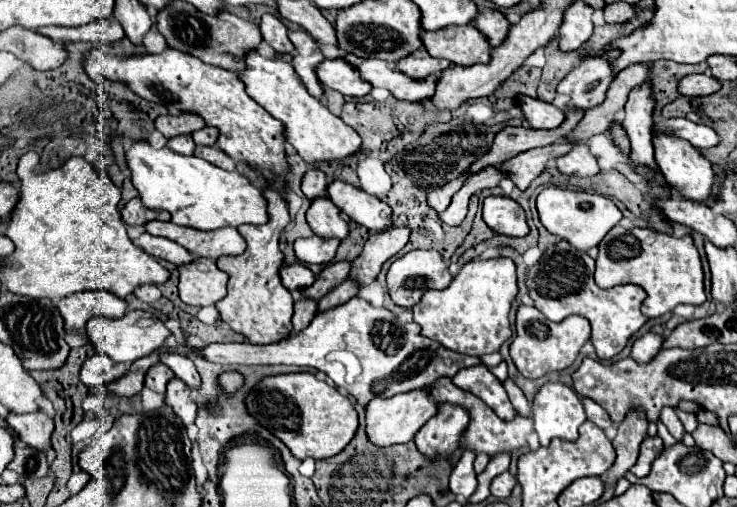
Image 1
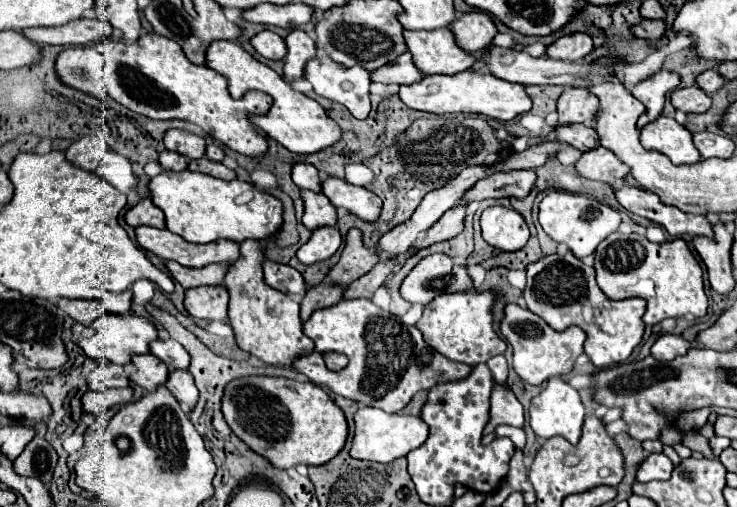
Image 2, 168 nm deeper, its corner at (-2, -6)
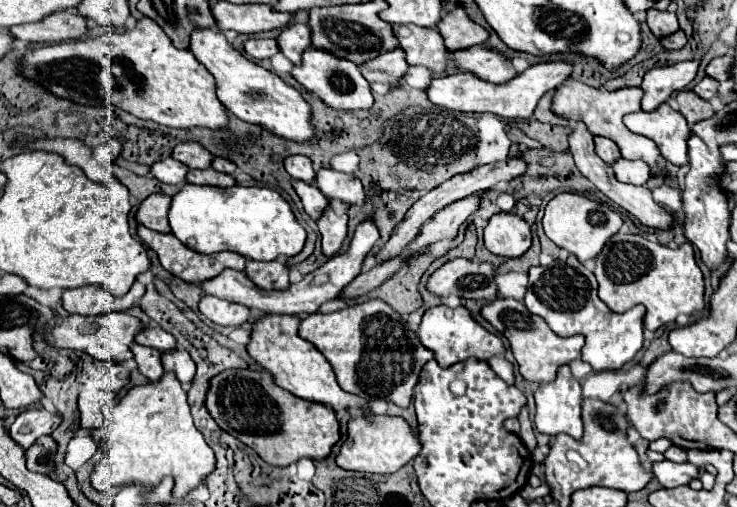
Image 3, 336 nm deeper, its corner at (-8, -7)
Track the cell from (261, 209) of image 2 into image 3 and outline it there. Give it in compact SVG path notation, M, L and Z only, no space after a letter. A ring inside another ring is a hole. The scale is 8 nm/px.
M186 184L170 206L172 234L188 248L200 254L218 254L224 250L242 254L244 258L268 262L280 256L296 256L306 242L306 230L294 218L288 202L270 188L214 188Z

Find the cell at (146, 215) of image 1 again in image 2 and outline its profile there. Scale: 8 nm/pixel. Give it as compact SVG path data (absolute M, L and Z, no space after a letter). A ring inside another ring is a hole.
M148 197L140 199L132 209L128 209L124 219L126 219L126 223L130 227L140 227L140 225L152 225L156 229L164 229L166 227L164 213L156 205L152 205L152 201Z

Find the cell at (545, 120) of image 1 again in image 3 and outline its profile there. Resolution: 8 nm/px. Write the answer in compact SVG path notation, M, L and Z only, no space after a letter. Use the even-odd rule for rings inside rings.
M596 136L594 138L594 146L596 146L596 154L606 162L606 164L614 164L614 160L620 160L622 154L618 152L618 146L608 140L608 138L600 138Z

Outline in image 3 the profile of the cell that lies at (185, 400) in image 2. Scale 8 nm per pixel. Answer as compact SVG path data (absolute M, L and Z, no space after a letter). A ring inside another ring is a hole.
M174 348L174 350L166 350L162 354L162 364L166 372L174 372L178 376L178 380L188 386L196 374L196 364L190 358L190 354L184 348Z

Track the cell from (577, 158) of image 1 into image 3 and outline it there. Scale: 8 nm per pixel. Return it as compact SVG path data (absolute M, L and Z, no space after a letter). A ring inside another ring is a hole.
M620 158L612 168L614 168L616 178L620 182L634 184L634 186L644 186L654 176L650 166L644 160L624 160L624 158Z

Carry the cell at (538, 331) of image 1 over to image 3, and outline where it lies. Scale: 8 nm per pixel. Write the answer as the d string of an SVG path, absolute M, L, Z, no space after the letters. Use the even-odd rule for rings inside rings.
M496 298L490 304L486 304L480 310L480 316L484 320L488 320L498 332L502 332L508 342L510 348L514 352L514 358L518 362L518 370L526 380L532 382L552 382L556 376L556 370L560 364L568 364L576 358L580 358L580 350L584 346L584 338L582 336L570 336L570 338L560 338L558 334L554 334L550 330L550 326L540 318L528 312L528 308L514 300L514 298Z

